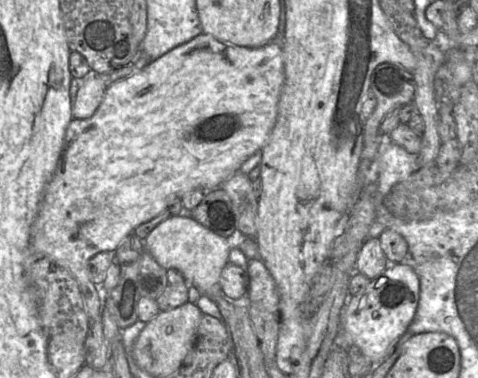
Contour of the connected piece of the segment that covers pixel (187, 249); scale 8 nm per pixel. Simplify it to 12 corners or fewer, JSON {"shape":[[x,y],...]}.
{"shape":[[170,216],[143,239],[165,270],[201,295],[222,292],[225,238]]}

